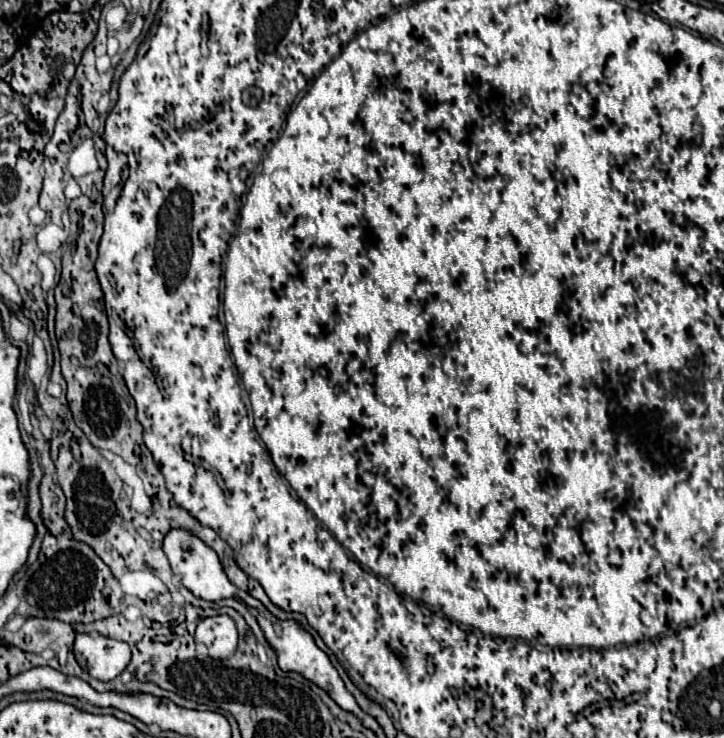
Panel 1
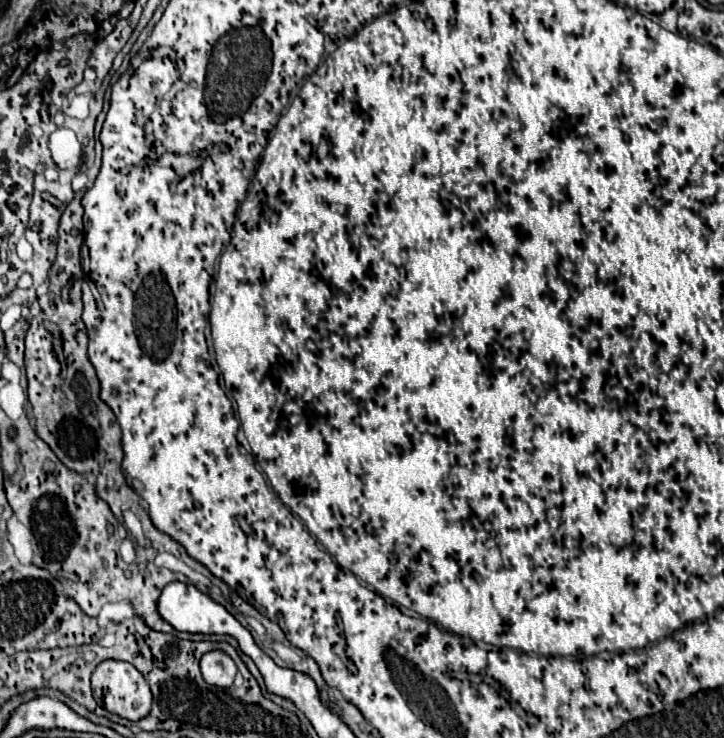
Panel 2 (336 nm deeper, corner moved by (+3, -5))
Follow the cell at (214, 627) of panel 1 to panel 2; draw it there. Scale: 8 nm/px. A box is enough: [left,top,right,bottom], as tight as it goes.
[200,650,238,688]

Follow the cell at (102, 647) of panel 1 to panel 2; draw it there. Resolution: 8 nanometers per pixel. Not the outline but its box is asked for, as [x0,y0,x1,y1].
[92,660,152,722]

